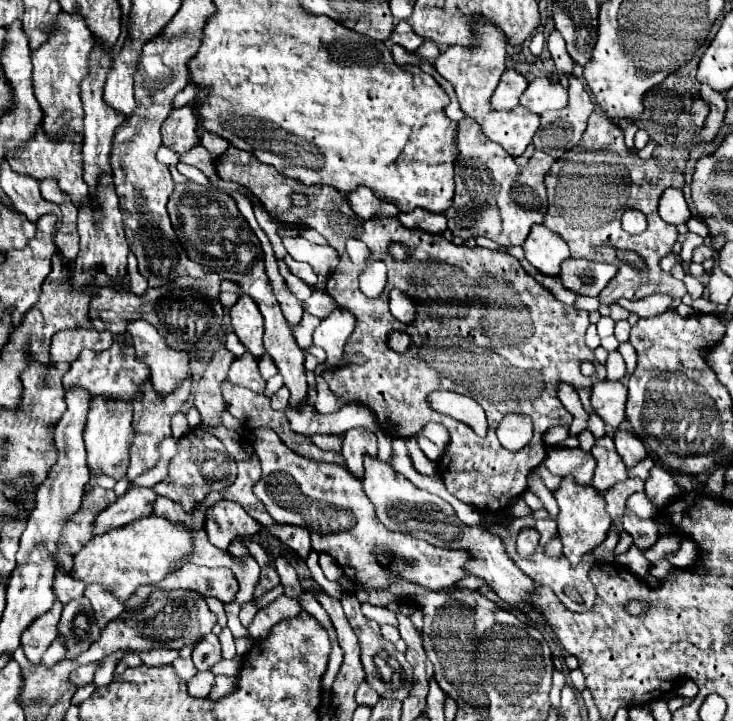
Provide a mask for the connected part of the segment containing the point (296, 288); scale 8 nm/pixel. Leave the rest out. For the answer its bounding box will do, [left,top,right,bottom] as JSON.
[277,260,313,301]

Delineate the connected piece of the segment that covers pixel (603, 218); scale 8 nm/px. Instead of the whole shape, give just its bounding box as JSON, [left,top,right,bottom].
[543,113,687,305]

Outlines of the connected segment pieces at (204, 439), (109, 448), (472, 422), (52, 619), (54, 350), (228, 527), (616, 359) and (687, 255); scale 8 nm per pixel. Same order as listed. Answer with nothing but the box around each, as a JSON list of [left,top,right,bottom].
[[155,429,237,511],[83,399,133,491],[427,389,487,437],[21,599,63,663],[51,331,113,363],[205,501,261,551],[605,350,626,381],[681,233,703,265]]

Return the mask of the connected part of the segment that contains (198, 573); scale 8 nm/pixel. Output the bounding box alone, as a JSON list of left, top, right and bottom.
[157,563,239,603]

